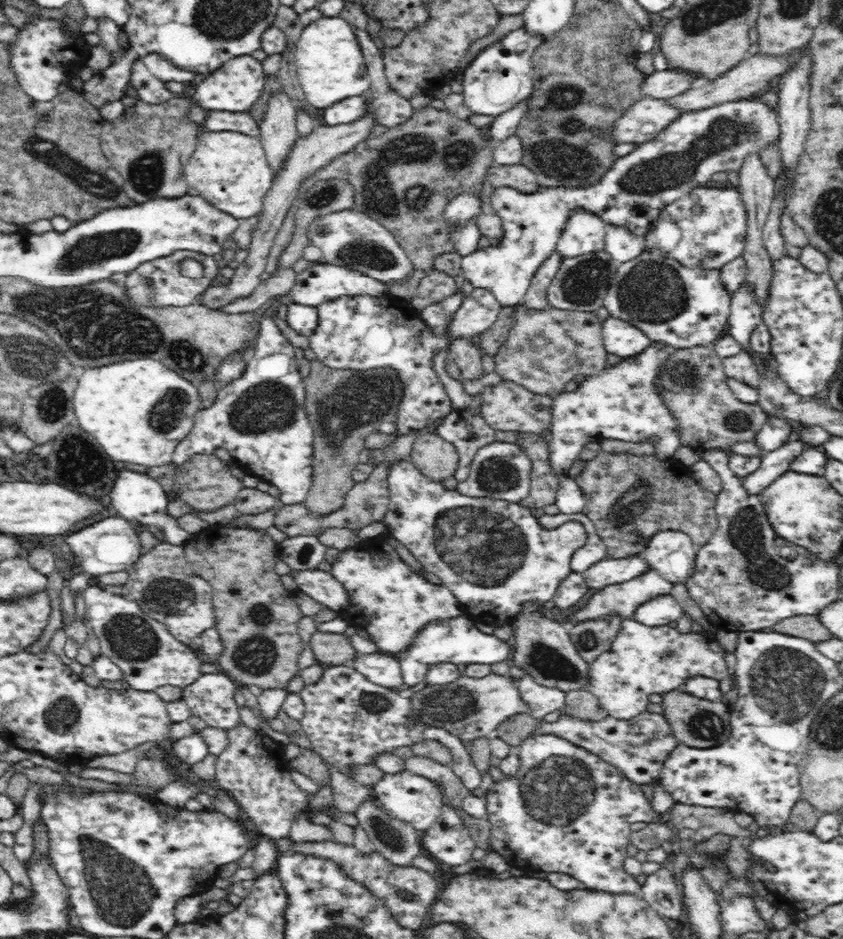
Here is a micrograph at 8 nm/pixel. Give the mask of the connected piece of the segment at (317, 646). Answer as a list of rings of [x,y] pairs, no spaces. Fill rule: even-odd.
[[[315,631],[309,640],[316,661],[322,664],[345,664],[352,662],[358,652],[350,645],[350,637],[344,633]]]

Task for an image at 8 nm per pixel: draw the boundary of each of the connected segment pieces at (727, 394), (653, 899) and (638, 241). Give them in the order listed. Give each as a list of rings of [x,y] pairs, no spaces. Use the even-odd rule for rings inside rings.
[[[712,346],[690,347],[672,354],[670,362],[664,368],[664,374],[658,381],[662,385],[664,401],[670,407],[670,411],[678,417],[682,429],[682,446],[690,446],[702,451],[716,448],[730,451],[730,446],[738,442],[755,442],[755,436],[770,416],[757,403],[746,404],[738,400],[726,384],[727,377],[723,369],[723,361]]]
[[[662,865],[654,874],[647,875],[642,898],[661,916],[676,919],[682,914],[674,873],[667,866]]]
[[[607,226],[604,240],[605,251],[619,263],[635,259],[644,251],[643,237],[632,234],[628,229]]]

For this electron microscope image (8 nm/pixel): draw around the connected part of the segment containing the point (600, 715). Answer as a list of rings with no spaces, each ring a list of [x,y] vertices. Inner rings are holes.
[[[590,690],[568,691],[562,710],[584,721],[604,720],[607,716],[607,710]]]

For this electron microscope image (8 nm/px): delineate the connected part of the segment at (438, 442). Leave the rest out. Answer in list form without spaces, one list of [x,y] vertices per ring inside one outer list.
[[[426,433],[414,440],[409,460],[424,476],[443,481],[454,476],[459,467],[459,453],[438,434]]]

